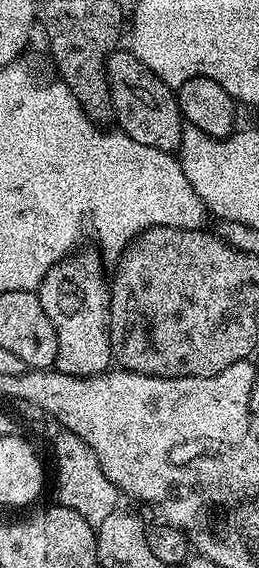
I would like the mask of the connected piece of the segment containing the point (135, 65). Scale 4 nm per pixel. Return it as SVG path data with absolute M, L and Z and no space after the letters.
M124 49L114 50L105 64L116 125L127 136L131 136L131 140L147 144L147 148L180 151L183 119L181 109L177 106L174 87L163 84L163 80L159 80L159 76L155 76L155 72L151 72L151 68L143 64L143 60L136 58L132 49Z

